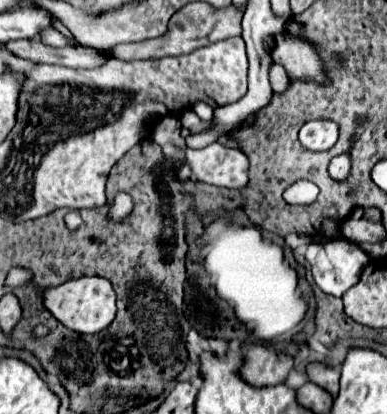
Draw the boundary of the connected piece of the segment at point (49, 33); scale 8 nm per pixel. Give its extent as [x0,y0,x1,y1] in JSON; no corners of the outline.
[39,27,77,47]

